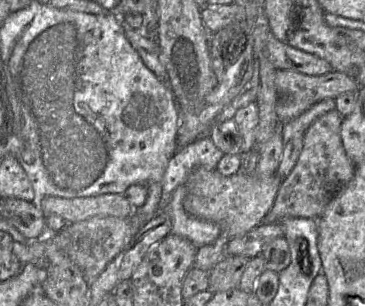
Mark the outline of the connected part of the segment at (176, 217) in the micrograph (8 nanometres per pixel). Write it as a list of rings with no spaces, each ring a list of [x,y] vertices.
[[[185,185],[178,186],[172,194],[169,204],[162,212],[166,212],[171,219],[171,234],[187,238],[198,249],[213,243],[221,234],[221,227],[215,222],[199,219],[188,215],[183,207],[183,200],[187,194]]]

